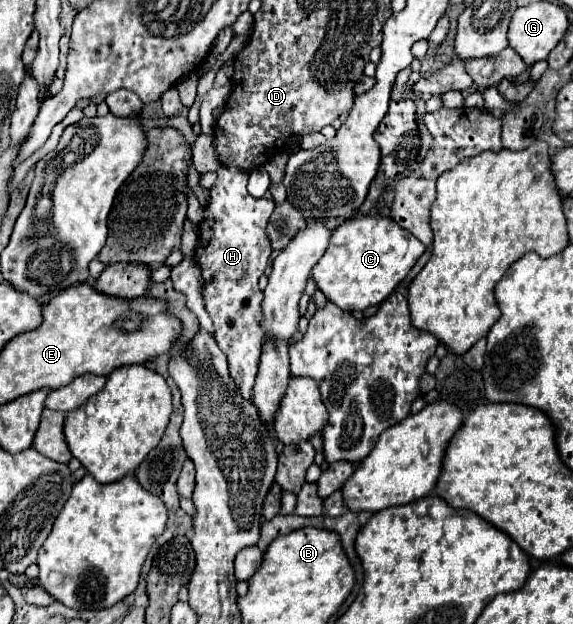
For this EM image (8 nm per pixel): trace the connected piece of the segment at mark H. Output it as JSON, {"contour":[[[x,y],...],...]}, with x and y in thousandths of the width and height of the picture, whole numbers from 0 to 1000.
{"contour":[[[384,266],[377,276],[380,288],[370,298],[370,321],[349,359],[342,417],[353,429],[353,471],[360,497],[373,516],[373,542],[384,561],[398,571],[401,603],[408,606],[422,638],[436,641],[461,538],[454,526],[457,468],[450,462],[450,446],[461,439],[461,429],[475,410],[464,359],[482,327],[433,311],[433,276],[394,266]]]}

